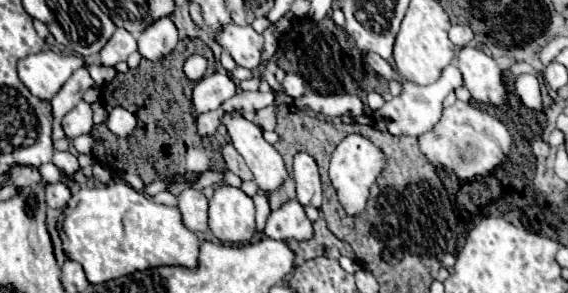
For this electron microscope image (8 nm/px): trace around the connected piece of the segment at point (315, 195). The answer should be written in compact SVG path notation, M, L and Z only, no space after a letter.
M301 152L295 156L293 162L293 178L297 184L297 200L303 206L315 206L321 208L321 180L319 180L319 172L317 172L317 164L315 160Z

